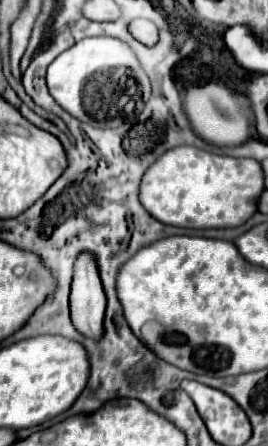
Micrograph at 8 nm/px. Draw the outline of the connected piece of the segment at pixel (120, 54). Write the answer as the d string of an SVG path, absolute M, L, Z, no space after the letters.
M87 37L77 41L73 47L63 51L47 69L47 87L53 99L75 119L89 123L93 127L119 127L125 121L135 121L143 111L147 99L151 97L151 83L139 65L139 59L131 47L115 37Z

